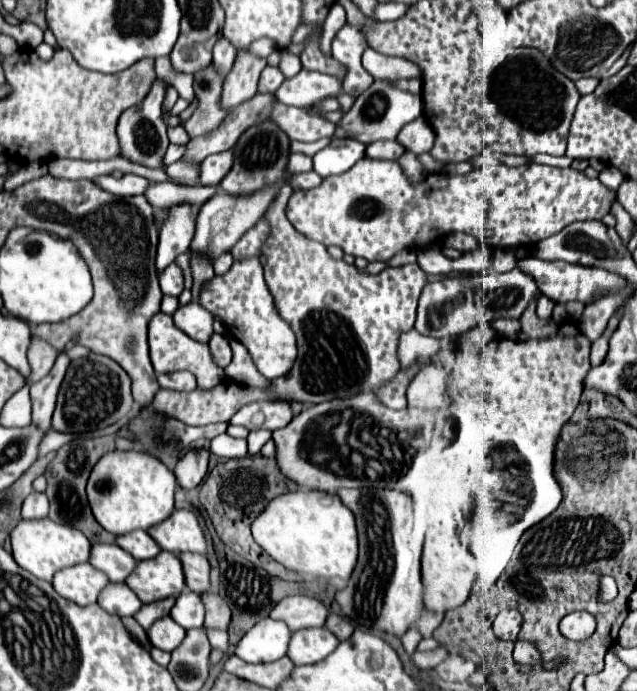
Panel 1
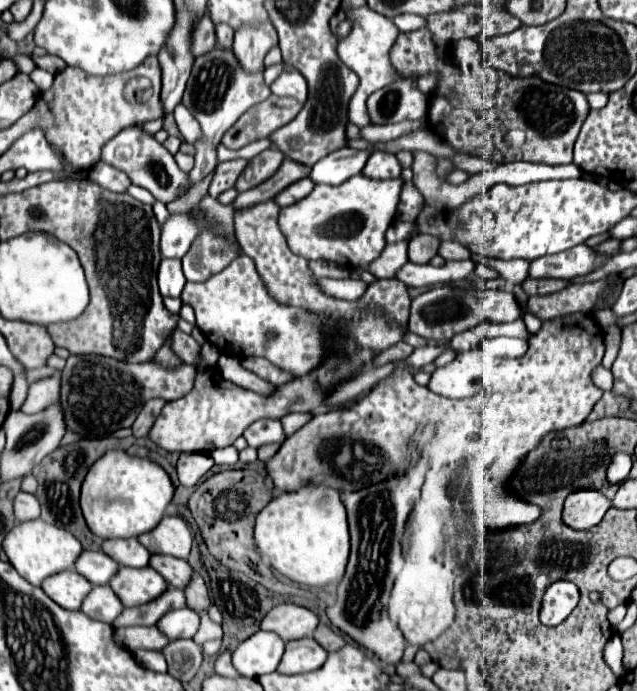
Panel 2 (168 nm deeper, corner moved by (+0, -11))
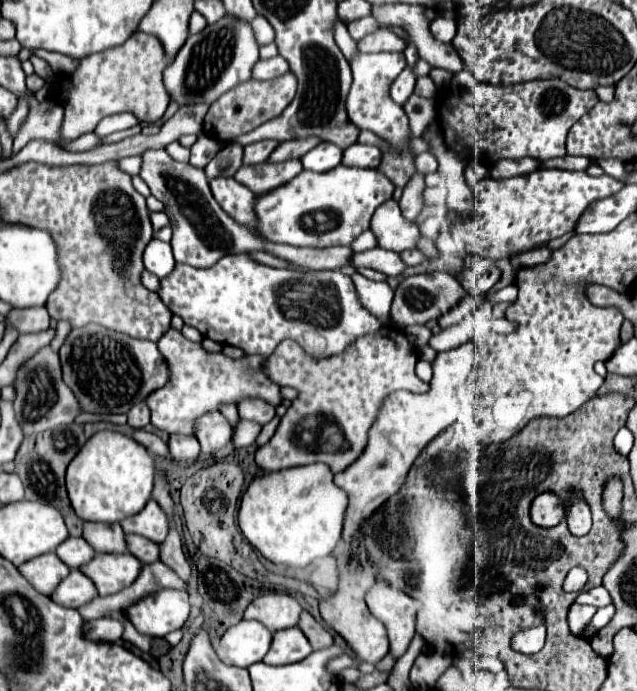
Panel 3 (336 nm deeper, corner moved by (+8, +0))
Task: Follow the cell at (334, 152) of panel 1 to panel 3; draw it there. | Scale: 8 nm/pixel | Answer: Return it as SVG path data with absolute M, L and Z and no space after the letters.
M319 143L315 149L311 149L307 155L301 157L301 163L309 171L331 171L333 167L341 165L343 159L343 149L333 145L333 143Z

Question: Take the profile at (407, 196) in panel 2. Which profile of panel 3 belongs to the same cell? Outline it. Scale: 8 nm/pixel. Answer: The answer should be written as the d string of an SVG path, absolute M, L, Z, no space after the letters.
M395 199L385 201L371 221L371 231L377 237L379 247L401 253L407 249L415 249L419 243L419 227L411 221L405 221Z

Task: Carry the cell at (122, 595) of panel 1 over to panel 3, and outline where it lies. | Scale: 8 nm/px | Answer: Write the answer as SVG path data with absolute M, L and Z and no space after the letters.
M73 569L69 573L69 577L65 581L61 581L61 585L57 587L57 593L53 593L51 599L59 605L77 609L77 607L93 601L97 595L99 593L97 593L95 583L87 575L83 575L79 569Z

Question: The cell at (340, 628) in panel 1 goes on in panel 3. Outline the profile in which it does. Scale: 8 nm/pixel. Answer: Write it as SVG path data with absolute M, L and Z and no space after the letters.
M307 611L301 613L299 627L305 633L305 637L309 639L309 643L313 645L313 649L323 649L323 647L329 647L333 643L331 633L321 623L317 623L315 617L311 613L307 613Z

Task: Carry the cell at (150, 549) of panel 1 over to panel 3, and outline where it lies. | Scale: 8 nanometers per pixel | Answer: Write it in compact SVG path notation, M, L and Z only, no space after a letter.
M85 523L83 539L97 553L127 553L125 533L119 523Z

